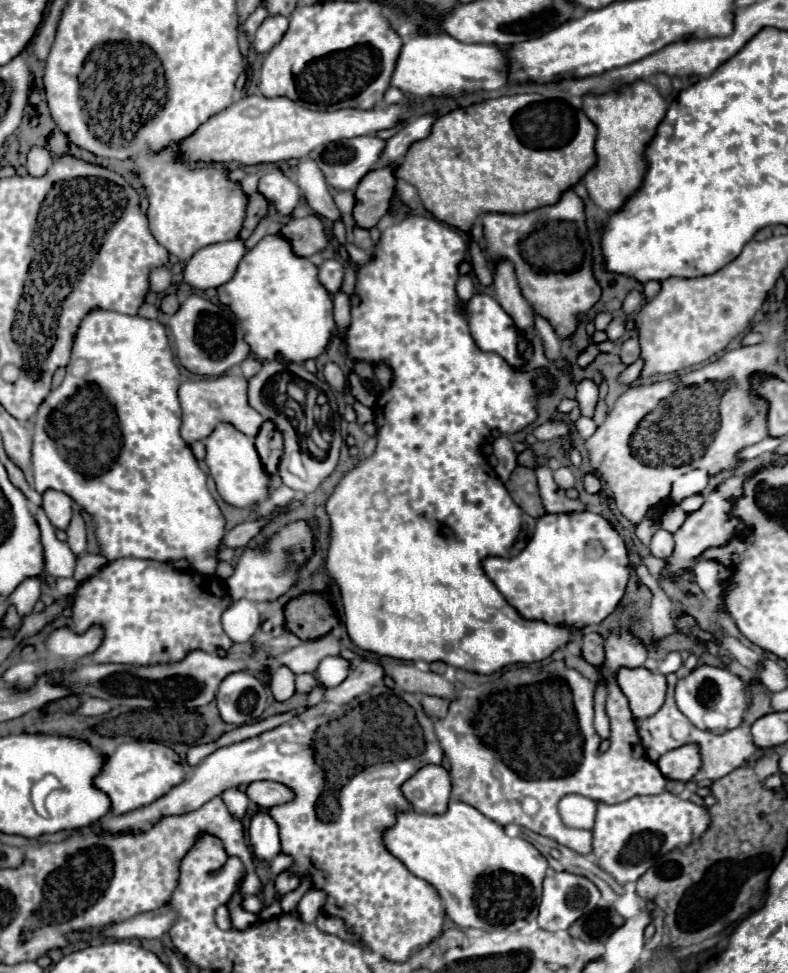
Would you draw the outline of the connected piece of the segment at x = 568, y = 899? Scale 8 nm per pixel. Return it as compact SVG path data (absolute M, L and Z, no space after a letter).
M550 872L544 878L544 894L540 902L540 914L538 914L538 924L544 930L556 932L556 930L566 930L570 928L580 916L592 912L598 906L600 900L600 890L584 876L576 876L570 872Z

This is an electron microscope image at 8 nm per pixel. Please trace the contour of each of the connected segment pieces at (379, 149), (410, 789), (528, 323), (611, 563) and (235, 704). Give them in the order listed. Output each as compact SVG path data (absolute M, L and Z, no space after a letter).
M356 136L356 138L346 138L346 140L338 140L338 142L330 142L316 150L310 152L310 158L314 162L318 162L320 170L326 176L326 182L334 188L334 190L356 190L358 182L366 176L366 172L370 172L376 162L380 160L382 152L384 152L386 140L378 138L378 136Z
M424 766L402 784L402 794L416 812L444 814L450 802L450 774L442 766Z
M506 260L494 270L494 298L508 312L508 316L512 316L520 334L530 334L534 330L534 312L518 288L512 264Z
M594 512L546 514L538 518L534 536L516 558L490 556L484 560L484 572L502 592L502 596L528 620L544 620L548 624L564 624L572 630L600 624L622 600L630 576L628 550L612 524Z
M234 672L222 680L216 692L216 704L224 722L236 726L252 724L266 710L268 688L248 672Z

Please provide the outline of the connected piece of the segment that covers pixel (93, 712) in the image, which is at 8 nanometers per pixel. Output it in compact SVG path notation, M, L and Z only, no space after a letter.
M84 698L78 712L84 716L100 716L104 712L108 712L112 706L104 700L96 700L96 698Z

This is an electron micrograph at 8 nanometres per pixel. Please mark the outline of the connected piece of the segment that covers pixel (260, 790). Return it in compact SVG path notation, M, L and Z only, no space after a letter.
M252 782L246 790L248 798L262 806L262 808L272 808L278 804L286 804L290 800L294 800L294 792L292 788L280 784L280 782Z

